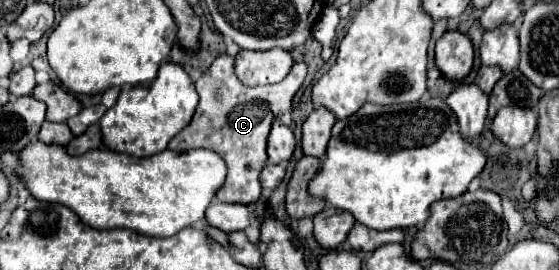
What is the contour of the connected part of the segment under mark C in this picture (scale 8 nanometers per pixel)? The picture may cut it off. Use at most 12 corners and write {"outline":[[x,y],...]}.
{"outline":[[219,55],[195,81],[201,101],[169,149],[227,163],[223,203],[255,203],[271,123],[291,111],[307,63],[247,87]]}

